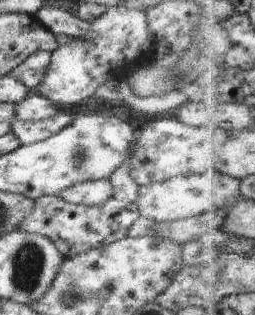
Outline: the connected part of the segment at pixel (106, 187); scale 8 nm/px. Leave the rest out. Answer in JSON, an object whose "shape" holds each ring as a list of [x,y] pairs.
{"shape":[[[87,180],[70,185],[62,192],[57,193],[58,198],[70,204],[82,206],[94,206],[104,204],[112,196],[112,184],[110,180]]]}

